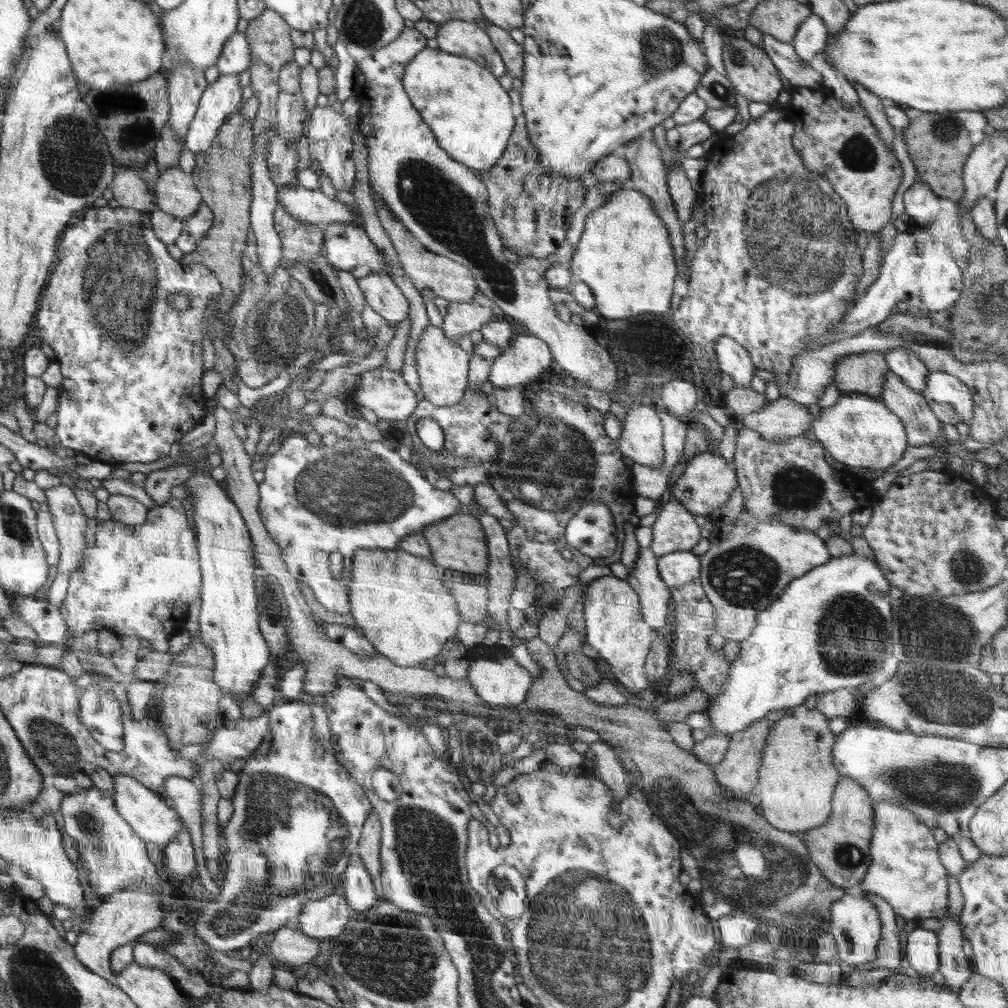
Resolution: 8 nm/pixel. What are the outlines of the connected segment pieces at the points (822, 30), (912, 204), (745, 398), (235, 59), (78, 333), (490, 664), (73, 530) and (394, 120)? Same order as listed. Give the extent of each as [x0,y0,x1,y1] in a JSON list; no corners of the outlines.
[[792,13,829,65],[904,181,940,226],[725,385,769,417],[215,33,251,74],[36,207,210,466],[466,652,534,708],[44,483,88,607],[354,27,639,411]]

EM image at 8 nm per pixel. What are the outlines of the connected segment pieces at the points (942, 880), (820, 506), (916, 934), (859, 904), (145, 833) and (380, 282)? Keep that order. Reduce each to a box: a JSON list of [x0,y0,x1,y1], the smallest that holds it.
[[860,801,949,921],[731,428,864,532],[906,927,939,976],[829,894,882,965],[114,774,183,848],[357,272,409,323]]

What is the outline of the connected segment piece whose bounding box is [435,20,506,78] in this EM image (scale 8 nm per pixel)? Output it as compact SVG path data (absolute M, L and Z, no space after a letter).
M455 20L439 24L435 38L438 49L474 59L496 77L506 74L492 38L475 21Z

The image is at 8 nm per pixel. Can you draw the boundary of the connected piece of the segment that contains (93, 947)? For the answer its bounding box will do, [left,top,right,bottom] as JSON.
[75,883,165,985]

